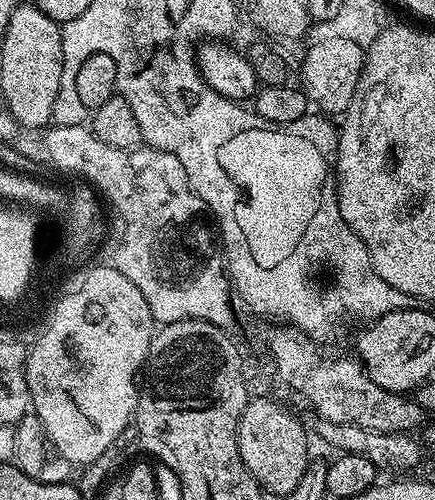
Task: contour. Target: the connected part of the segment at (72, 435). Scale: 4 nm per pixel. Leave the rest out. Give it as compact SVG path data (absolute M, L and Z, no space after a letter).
M113 266L105 267L91 267L86 272L90 280L83 285L81 292L75 293L71 299L61 304L57 316L54 317L54 326L46 339L42 340L41 346L37 347L37 351L34 351L33 359L30 360L30 386L33 388L30 402L33 415L37 416L39 423L44 426L46 440L52 445L53 451L64 460L90 460L94 459L94 456L102 460L110 452L106 444L113 443L117 445L119 440L126 436L126 433L122 431L122 427L126 424L126 418L129 415L132 416L132 409L135 405L131 373L134 373L134 369L138 367L139 360L143 360L148 354L156 331L156 321L152 310L148 310L148 302L144 302L144 294L140 294L140 290L136 290L136 286L132 286L132 282L128 282L128 278L124 274L120 274L120 270L116 270Z

